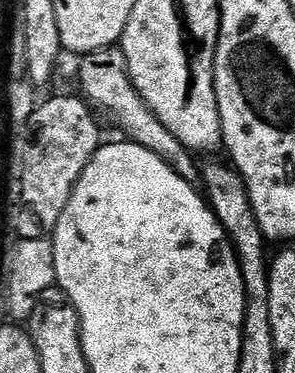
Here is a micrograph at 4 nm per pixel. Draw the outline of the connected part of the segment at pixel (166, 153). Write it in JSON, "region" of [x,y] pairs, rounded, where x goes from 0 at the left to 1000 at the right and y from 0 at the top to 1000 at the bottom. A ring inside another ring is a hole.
{"region":[[[400,126],[336,131],[329,142],[295,145],[275,164],[285,166],[271,174],[275,244],[268,247],[281,268],[295,271],[315,295],[342,306],[353,300],[434,365],[424,370],[444,386],[495,394],[495,405],[536,416],[536,426],[549,426],[549,437],[563,437],[563,448],[586,453],[617,480],[654,491],[675,488],[685,464],[671,442],[664,453],[668,424],[647,399],[634,399],[614,378],[590,373],[590,362],[576,362],[576,351],[549,340],[549,319],[536,319],[536,308],[522,308],[522,298],[495,287],[481,255],[468,255],[441,212],[427,180],[427,147],[417,137]]]}

